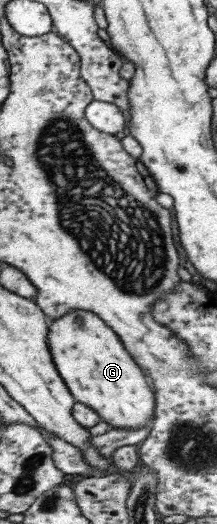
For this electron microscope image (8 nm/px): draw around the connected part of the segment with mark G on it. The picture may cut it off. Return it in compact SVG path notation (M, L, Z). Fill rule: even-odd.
M72 309L62 317L48 320L46 342L57 373L75 402L97 412L100 421L116 430L150 425L155 405L153 389L120 339L96 314Z

